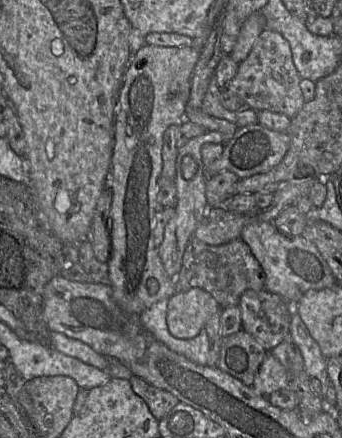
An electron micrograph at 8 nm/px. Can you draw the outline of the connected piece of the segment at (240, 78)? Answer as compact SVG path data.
M265 29L247 58L238 64L238 71L226 84L226 89L242 98L247 106L255 111L269 110L292 118L306 103L300 81L289 42L280 33Z

